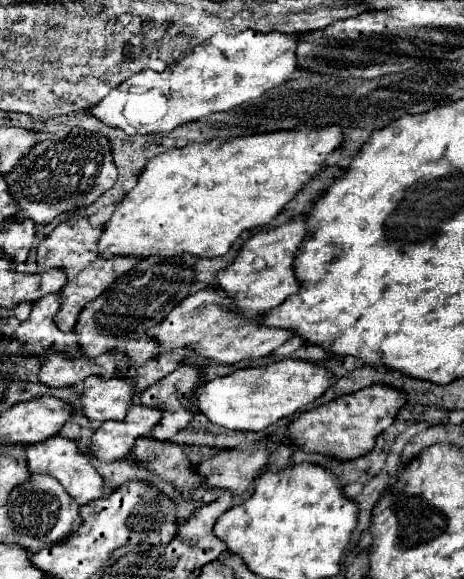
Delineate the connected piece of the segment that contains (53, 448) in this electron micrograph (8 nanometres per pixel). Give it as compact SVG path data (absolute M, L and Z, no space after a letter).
M52 436L44 442L38 442L38 444L30 444L26 448L26 464L28 464L28 470L32 474L48 474L48 476L54 476L62 486L64 490L78 502L78 504L88 504L90 500L96 500L96 498L102 498L106 494L104 490L104 480L100 478L100 474L92 468L90 464L90 456L88 454L82 454L76 446L74 440L68 440L68 438L62 438L62 436Z

